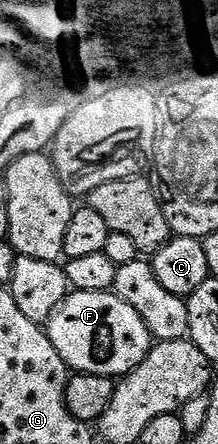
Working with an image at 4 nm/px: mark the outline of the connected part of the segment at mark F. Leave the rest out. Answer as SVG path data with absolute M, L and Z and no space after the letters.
M73 290L49 317L47 333L70 371L114 380L130 374L149 355L155 342L139 312L112 292Z

